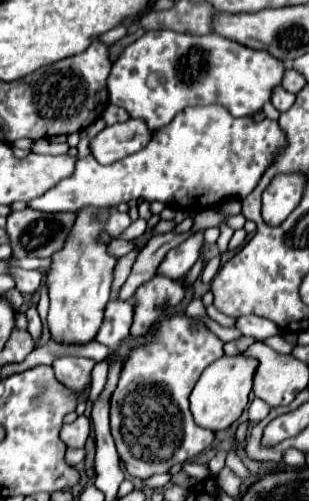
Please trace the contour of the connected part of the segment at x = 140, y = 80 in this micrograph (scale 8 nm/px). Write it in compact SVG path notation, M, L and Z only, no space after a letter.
M154 30L146 32L142 38L122 50L108 76L108 94L110 104L126 108L132 118L142 118L154 132L170 124L172 118L188 106L220 104L236 118L252 116L260 112L266 102L270 102L272 90L282 84L284 70L286 62L272 58L272 54L266 50L252 50L248 46L240 46L238 42L228 42L228 38L220 38L218 34L190 36L174 30Z

